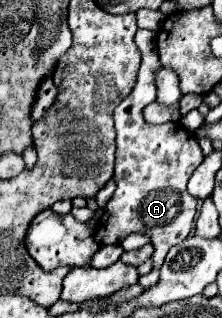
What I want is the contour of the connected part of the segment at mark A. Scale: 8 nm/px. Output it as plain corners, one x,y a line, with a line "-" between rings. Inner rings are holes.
138,30
136,44
142,52
138,82
130,96
126,96
124,102
120,102
120,106
114,110
118,134
114,176
118,180
118,188
104,208
104,216
96,228
96,242
100,246
116,246
132,232
148,234
154,244
154,268
160,268
168,250
176,244
182,244
190,234
198,200
186,192
186,182
200,166
204,156
198,146
196,134
186,130
182,124
154,126
144,120
144,106
156,100
154,72
160,66
156,52
156,34
152,30

